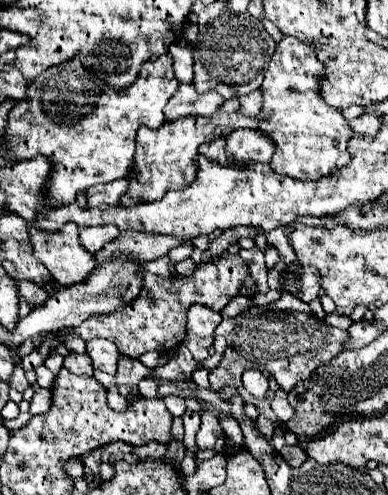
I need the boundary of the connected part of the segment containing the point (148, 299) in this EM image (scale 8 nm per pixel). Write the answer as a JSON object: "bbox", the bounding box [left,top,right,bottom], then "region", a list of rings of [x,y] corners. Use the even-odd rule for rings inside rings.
{"bbox":[82,254,250,358],"region":[[[222,254],[216,262],[204,262],[190,276],[156,276],[152,272],[142,272],[142,290],[128,304],[126,310],[116,310],[112,314],[92,316],[82,322],[82,340],[106,338],[118,346],[118,350],[130,358],[140,358],[148,350],[170,352],[178,348],[186,338],[186,312],[192,304],[206,304],[220,312],[234,296],[240,294],[246,278],[250,276],[248,264],[236,254]]]}

